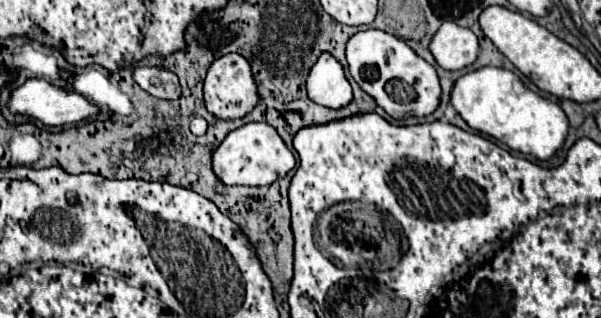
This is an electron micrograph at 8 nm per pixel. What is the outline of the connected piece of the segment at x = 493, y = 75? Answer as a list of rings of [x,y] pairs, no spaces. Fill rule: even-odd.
[[[495,66],[463,74],[453,82],[449,104],[477,132],[509,146],[515,152],[531,154],[539,160],[549,160],[563,146],[569,124],[565,112],[539,94],[531,92],[513,72]]]

